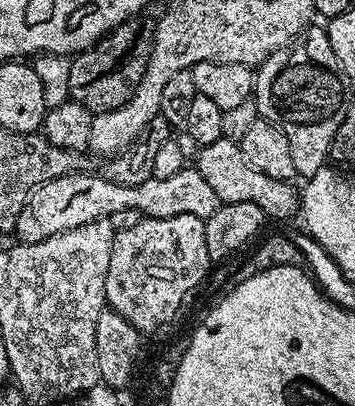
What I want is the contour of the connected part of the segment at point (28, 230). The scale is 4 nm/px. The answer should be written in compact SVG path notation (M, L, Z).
M184 167L176 175L168 175L168 179L152 176L144 182L130 185L121 185L106 177L89 177L88 174L86 171L67 173L35 189L26 200L24 211L20 211L17 236L22 236L19 238L25 243L36 243L48 239L54 233L107 219L113 212L125 209L135 209L142 217L156 219L168 219L176 215L196 215L205 219L214 214L220 204L212 187L208 187L204 177L194 167Z

